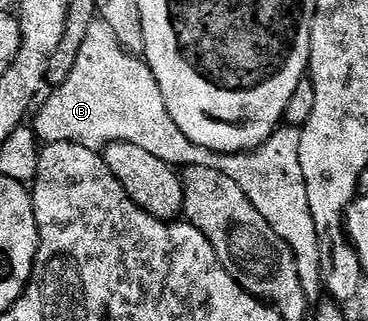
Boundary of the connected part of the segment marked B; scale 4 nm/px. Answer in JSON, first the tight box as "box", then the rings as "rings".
{"box":[34,19,324,301],"rings":[[[99,19],[88,29],[72,74],[50,94],[34,123],[43,144],[78,144],[99,152],[112,143],[142,145],[142,149],[150,149],[154,157],[162,157],[162,161],[177,169],[202,165],[223,173],[250,197],[254,209],[266,217],[266,225],[288,243],[296,258],[298,277],[306,297],[310,301],[321,298],[324,291],[324,282],[320,279],[322,251],[320,235],[310,213],[310,197],[306,197],[306,177],[302,177],[301,128],[281,126],[261,147],[239,155],[221,155],[219,151],[194,145],[194,141],[174,125],[162,89],[158,89],[158,81],[147,63],[141,56],[127,51],[118,37],[114,37],[114,29]]]}

